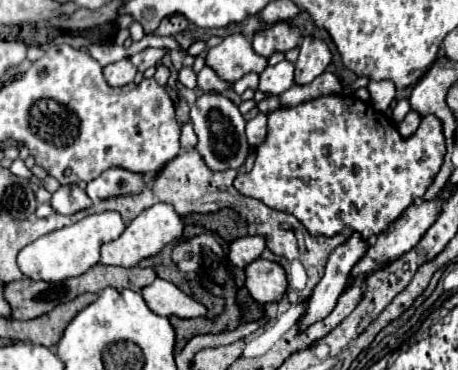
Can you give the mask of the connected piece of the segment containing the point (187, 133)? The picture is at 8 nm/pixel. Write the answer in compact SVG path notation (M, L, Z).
M181 124L181 148L194 148L197 144L197 136L194 132L192 124Z

